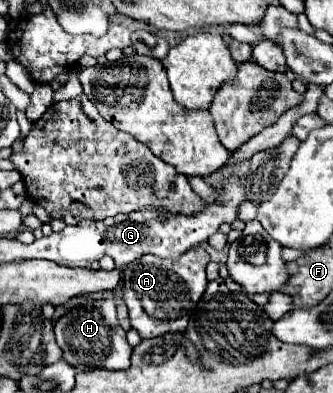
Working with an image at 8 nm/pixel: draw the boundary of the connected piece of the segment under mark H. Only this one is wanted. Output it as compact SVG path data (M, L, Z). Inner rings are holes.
M97 301L71 309L55 323L55 339L63 349L63 359L77 371L87 369L129 369L131 345L127 343L125 329L117 321L117 309L113 301Z

